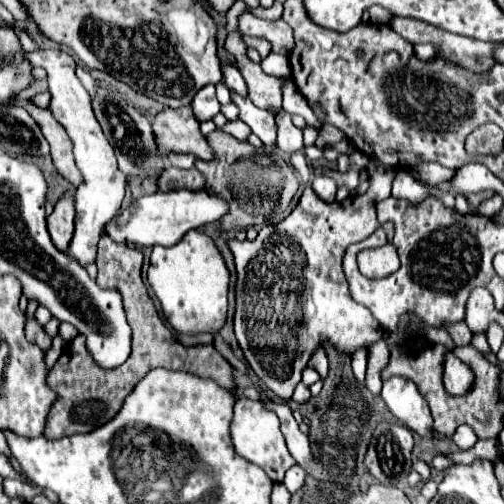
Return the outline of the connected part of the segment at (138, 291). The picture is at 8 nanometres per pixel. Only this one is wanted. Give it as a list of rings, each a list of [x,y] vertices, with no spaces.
[[[107,235],[99,241],[97,251],[97,285],[103,289],[117,289],[123,297],[123,307],[127,313],[127,321],[133,329],[133,351],[131,357],[115,369],[101,369],[93,363],[85,349],[85,341],[81,335],[77,335],[63,351],[63,355],[57,359],[53,369],[47,375],[49,387],[57,393],[57,403],[49,411],[49,419],[45,421],[45,439],[61,439],[63,435],[75,435],[75,433],[87,433],[109,419],[117,415],[121,409],[123,399],[131,393],[135,383],[139,383],[151,369],[155,367],[169,367],[177,371],[189,371],[199,377],[211,377],[221,387],[233,389],[233,377],[231,377],[231,365],[223,359],[223,355],[213,345],[203,347],[183,347],[173,331],[161,321],[153,301],[147,295],[147,289],[141,279],[141,265],[143,265],[143,253],[137,247],[121,245],[111,241]]]

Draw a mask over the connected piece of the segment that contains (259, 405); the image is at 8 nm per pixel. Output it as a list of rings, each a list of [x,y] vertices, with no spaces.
[[[241,397],[235,403],[235,415],[231,421],[233,447],[241,457],[259,465],[275,483],[281,483],[285,477],[285,471],[295,465],[295,459],[289,455],[289,449],[285,445],[285,439],[279,427],[281,427],[281,421],[277,419],[277,415],[273,415],[273,411],[265,407],[263,401],[251,401],[247,397]]]

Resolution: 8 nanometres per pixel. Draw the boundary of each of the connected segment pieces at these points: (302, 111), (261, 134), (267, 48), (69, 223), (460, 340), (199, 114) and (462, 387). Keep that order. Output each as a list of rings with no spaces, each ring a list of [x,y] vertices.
[[[289,81],[289,83],[285,85],[285,91],[283,91],[283,109],[285,109],[287,113],[299,111],[299,115],[303,115],[307,123],[311,123],[313,127],[321,129],[321,123],[317,121],[317,117],[313,115],[313,111],[311,111],[309,105],[305,103],[305,97],[297,91],[297,87],[293,85],[293,81]]]
[[[231,91],[231,99],[233,103],[239,107],[239,119],[245,121],[251,131],[267,145],[267,147],[275,147],[277,145],[277,123],[275,117],[269,111],[261,111],[259,107],[255,107],[253,103],[249,103],[249,99],[239,97],[237,93]]]
[[[243,35],[243,40],[247,47],[257,49],[261,57],[267,57],[267,55],[271,53],[271,45],[269,45],[269,41],[265,41],[263,38]]]
[[[65,193],[53,213],[47,217],[47,229],[53,239],[53,243],[59,247],[59,251],[67,251],[69,241],[73,237],[73,219],[75,219],[75,207],[73,207],[73,195]]]
[[[465,323],[451,325],[447,331],[449,331],[451,339],[453,339],[457,345],[467,345],[467,343],[471,343],[471,337],[473,337],[473,333],[469,331],[469,327],[467,327]]]
[[[205,85],[201,91],[197,91],[191,107],[193,107],[193,113],[195,113],[197,121],[203,123],[203,121],[213,119],[221,109],[221,105],[215,97],[215,85]]]
[[[445,355],[443,385],[451,395],[467,395],[473,387],[473,371],[455,355]]]

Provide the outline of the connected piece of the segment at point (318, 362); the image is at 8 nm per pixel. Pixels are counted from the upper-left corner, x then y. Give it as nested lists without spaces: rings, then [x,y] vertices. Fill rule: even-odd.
[[[317,347],[317,351],[313,351],[313,355],[309,359],[309,367],[313,367],[315,371],[319,371],[321,379],[325,379],[329,365],[327,365],[327,355],[325,355],[325,351],[321,347]]]

